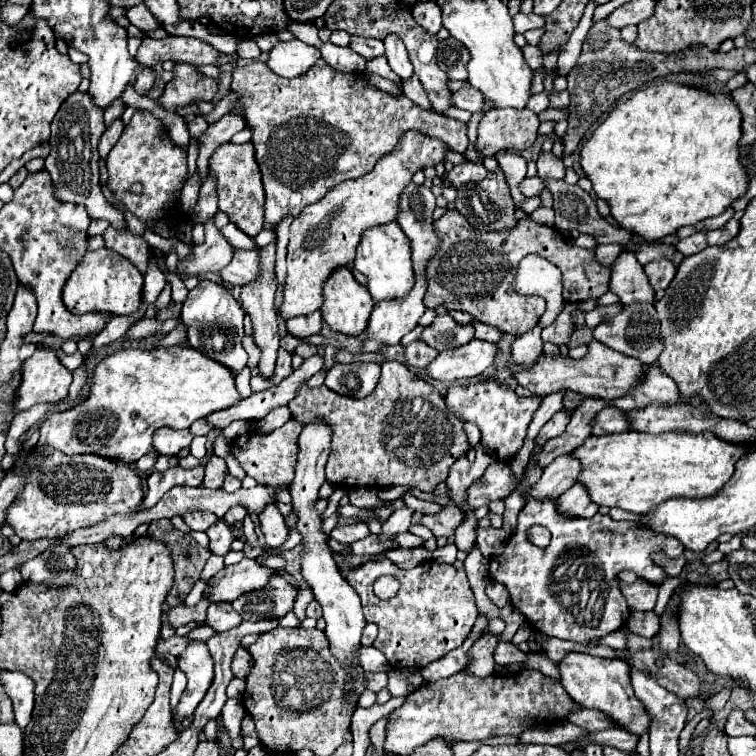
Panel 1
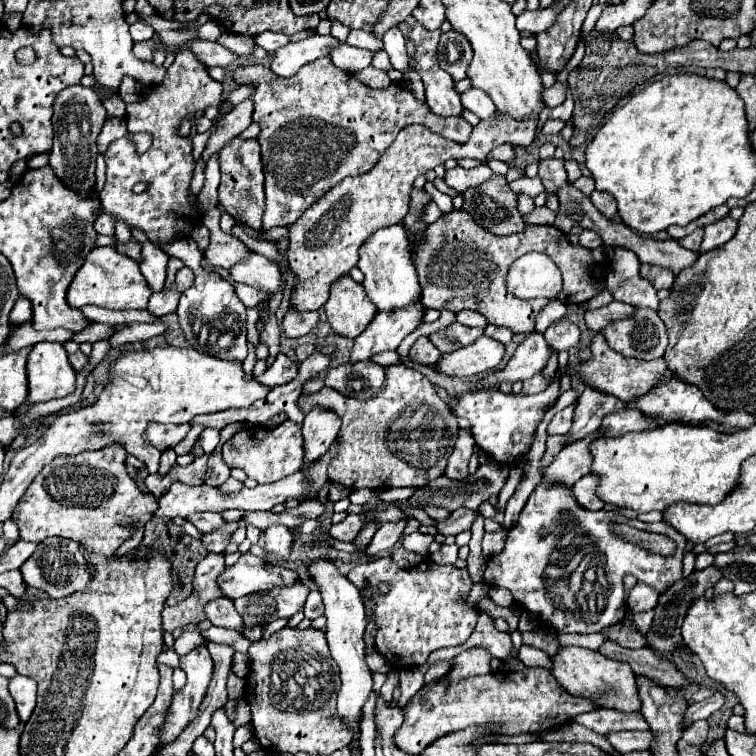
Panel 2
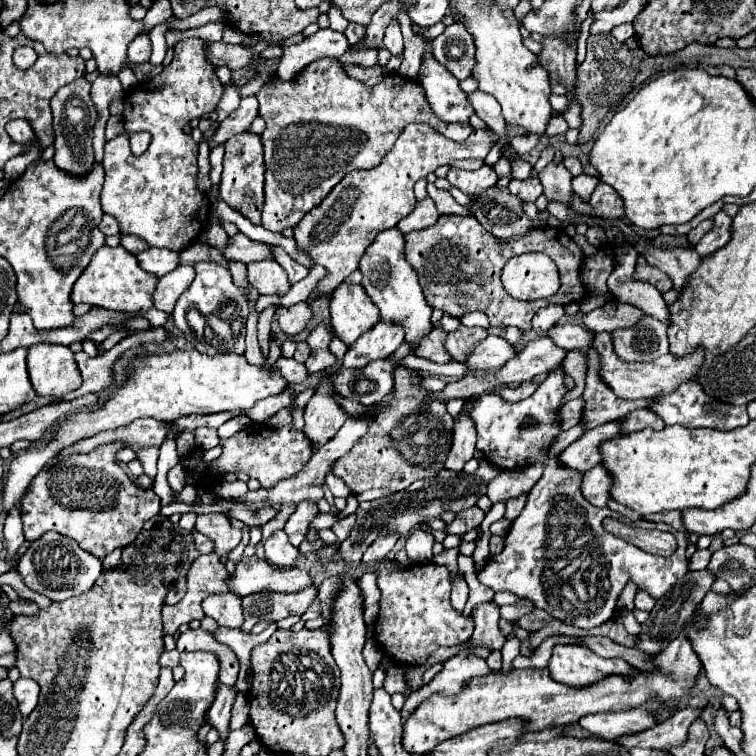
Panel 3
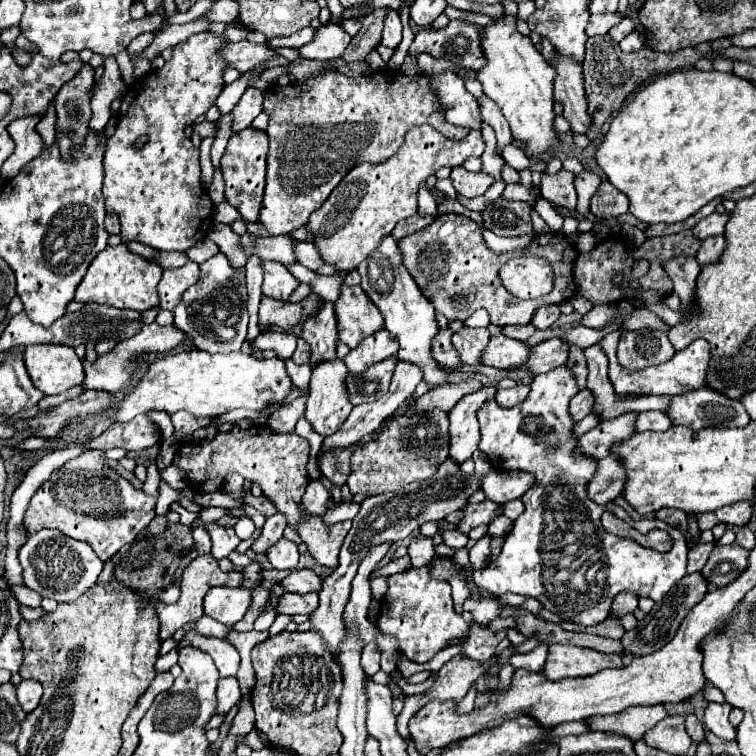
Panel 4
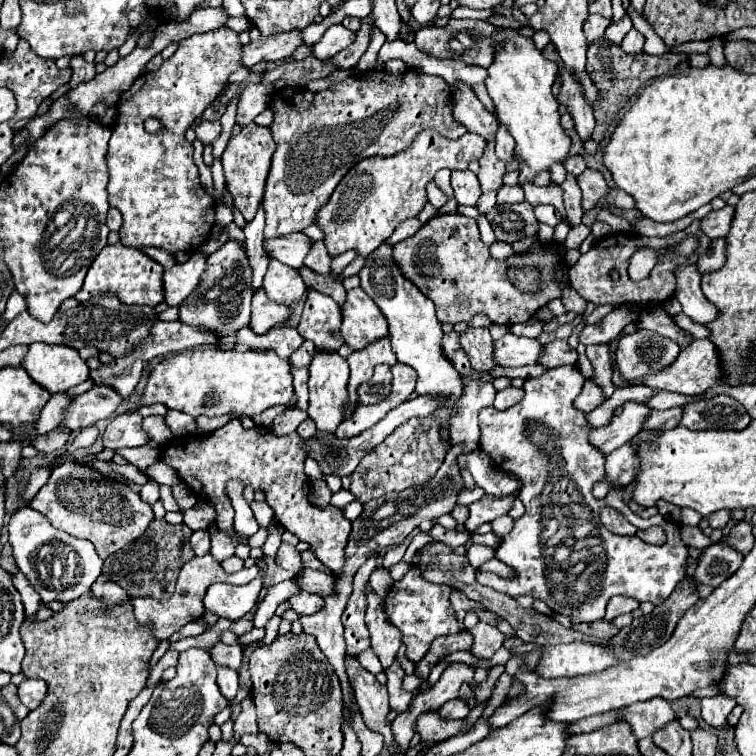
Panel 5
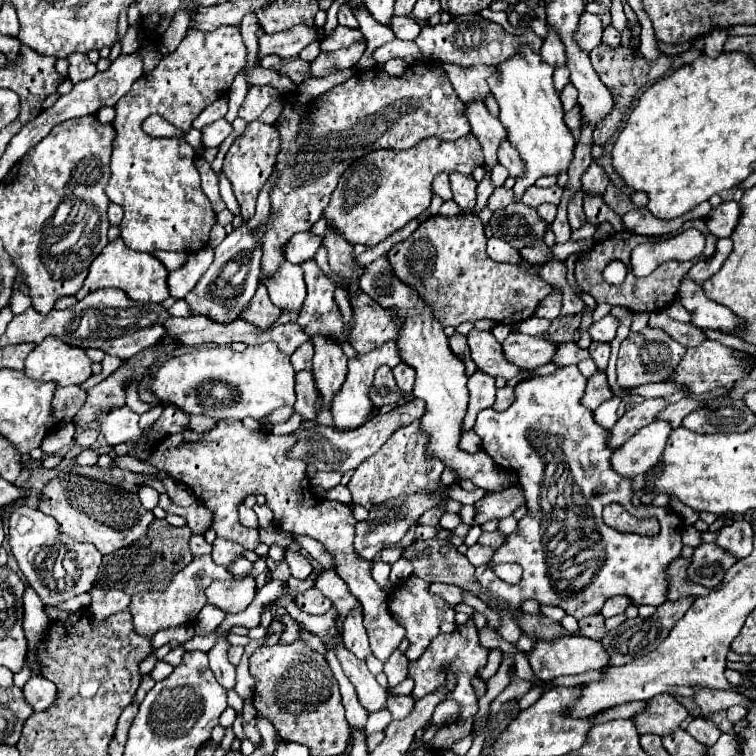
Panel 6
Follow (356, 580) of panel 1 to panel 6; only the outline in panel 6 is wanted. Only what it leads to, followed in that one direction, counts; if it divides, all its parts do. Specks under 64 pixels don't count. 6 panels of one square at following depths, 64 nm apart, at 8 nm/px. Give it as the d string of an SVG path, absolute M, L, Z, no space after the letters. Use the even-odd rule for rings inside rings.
M414 574L394 586L388 594L388 610L390 614L396 618L396 622L406 630L406 640L410 642L408 650L406 650L406 658L408 660L416 660L424 654L424 650L428 648L428 644L432 642L432 638L436 638L438 634L444 634L444 632L454 632L456 630L456 620L454 620L454 608L448 606L448 602L438 596L438 594L432 594L430 592L430 584L416 578Z

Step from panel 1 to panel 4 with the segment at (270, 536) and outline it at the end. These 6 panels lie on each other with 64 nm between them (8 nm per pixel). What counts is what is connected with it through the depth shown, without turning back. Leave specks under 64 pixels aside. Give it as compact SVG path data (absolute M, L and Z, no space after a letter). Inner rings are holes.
M280 538L274 546L268 548L266 556L276 570L294 570L298 564L298 546L286 538Z

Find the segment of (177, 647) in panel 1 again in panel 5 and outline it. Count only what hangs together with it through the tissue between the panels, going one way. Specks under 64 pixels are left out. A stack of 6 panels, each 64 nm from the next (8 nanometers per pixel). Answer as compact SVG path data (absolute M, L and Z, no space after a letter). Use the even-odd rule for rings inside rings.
M216 642L212 648L208 648L208 654L212 656L214 664L218 664L218 666L226 666L226 668L232 668L232 670L240 668L242 650L240 650L238 644Z

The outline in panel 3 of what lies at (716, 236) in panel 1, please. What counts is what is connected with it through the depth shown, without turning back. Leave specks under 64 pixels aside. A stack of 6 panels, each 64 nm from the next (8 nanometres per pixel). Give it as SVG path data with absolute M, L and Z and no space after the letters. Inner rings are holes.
M722 210L720 214L714 216L714 224L712 230L706 232L706 236L700 240L700 244L696 246L696 252L700 254L700 258L706 258L708 254L714 254L716 250L720 250L732 236L732 218Z

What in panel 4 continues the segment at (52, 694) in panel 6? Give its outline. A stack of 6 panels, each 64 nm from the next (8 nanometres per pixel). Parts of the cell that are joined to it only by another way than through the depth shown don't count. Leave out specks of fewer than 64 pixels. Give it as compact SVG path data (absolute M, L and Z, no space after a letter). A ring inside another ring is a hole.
M22 680L16 686L16 696L18 696L20 706L28 714L28 712L32 712L38 706L38 702L42 698L42 686L36 680Z

